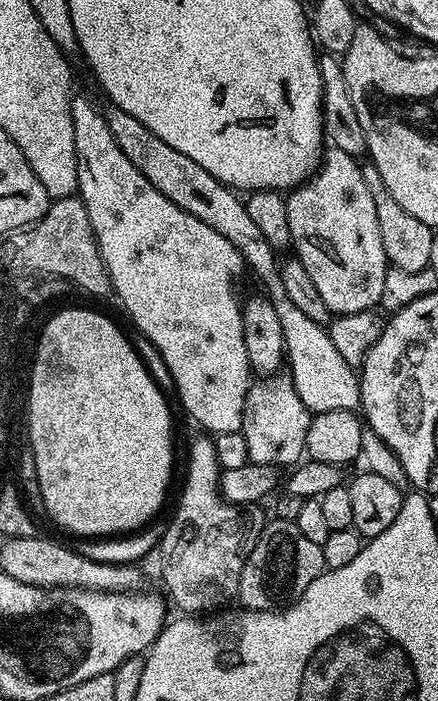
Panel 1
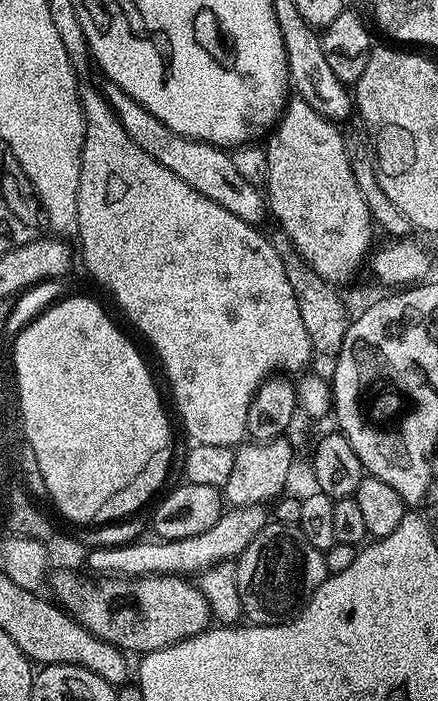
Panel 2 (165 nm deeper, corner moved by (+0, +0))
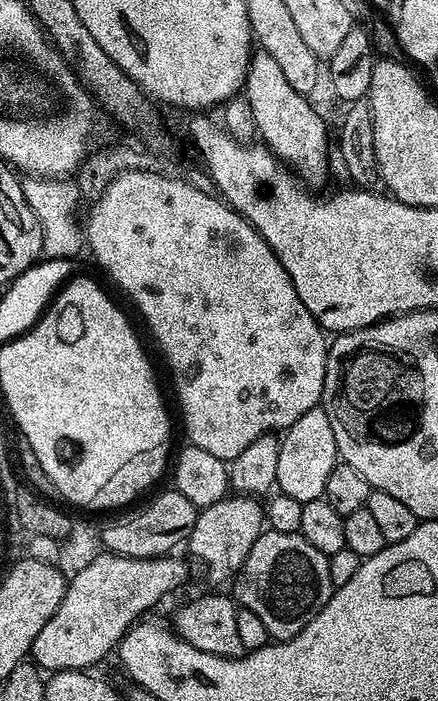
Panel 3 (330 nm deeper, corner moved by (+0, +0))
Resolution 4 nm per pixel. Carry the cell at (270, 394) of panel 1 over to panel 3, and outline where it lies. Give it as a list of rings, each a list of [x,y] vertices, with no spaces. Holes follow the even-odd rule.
[[[229,494],[214,506],[206,506],[196,513],[196,521],[188,534],[186,547],[200,559],[204,572],[212,584],[231,581],[246,562],[254,542],[266,528],[266,508],[255,496]]]

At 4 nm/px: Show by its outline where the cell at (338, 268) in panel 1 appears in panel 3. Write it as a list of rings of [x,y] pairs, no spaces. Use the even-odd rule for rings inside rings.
[[[257,51],[248,64],[248,79],[242,94],[254,110],[258,136],[305,185],[324,184],[328,180],[328,128],[316,113],[309,97],[290,86],[281,67],[270,54]]]

